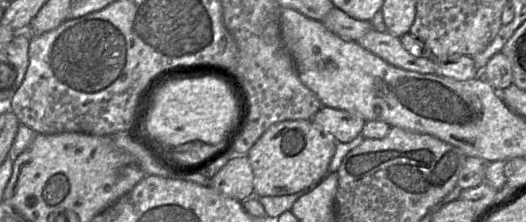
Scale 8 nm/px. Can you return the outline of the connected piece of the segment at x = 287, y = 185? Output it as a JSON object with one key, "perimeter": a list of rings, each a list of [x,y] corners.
{"perimeter":[[[285,120],[270,126],[246,154],[254,174],[254,196],[282,196],[315,188],[327,175],[335,138],[312,120]]]}

